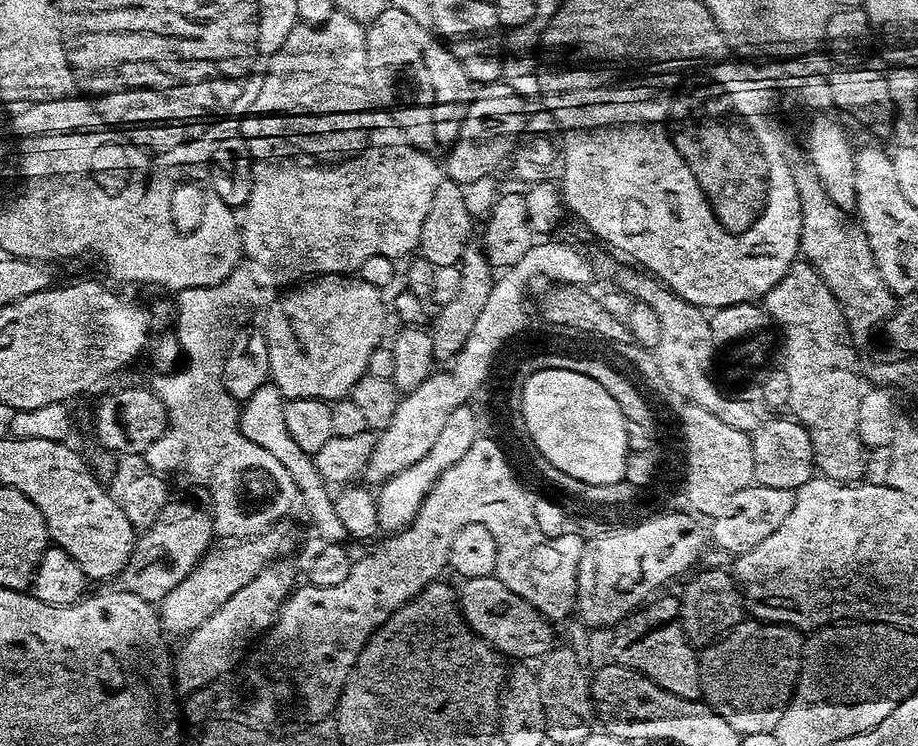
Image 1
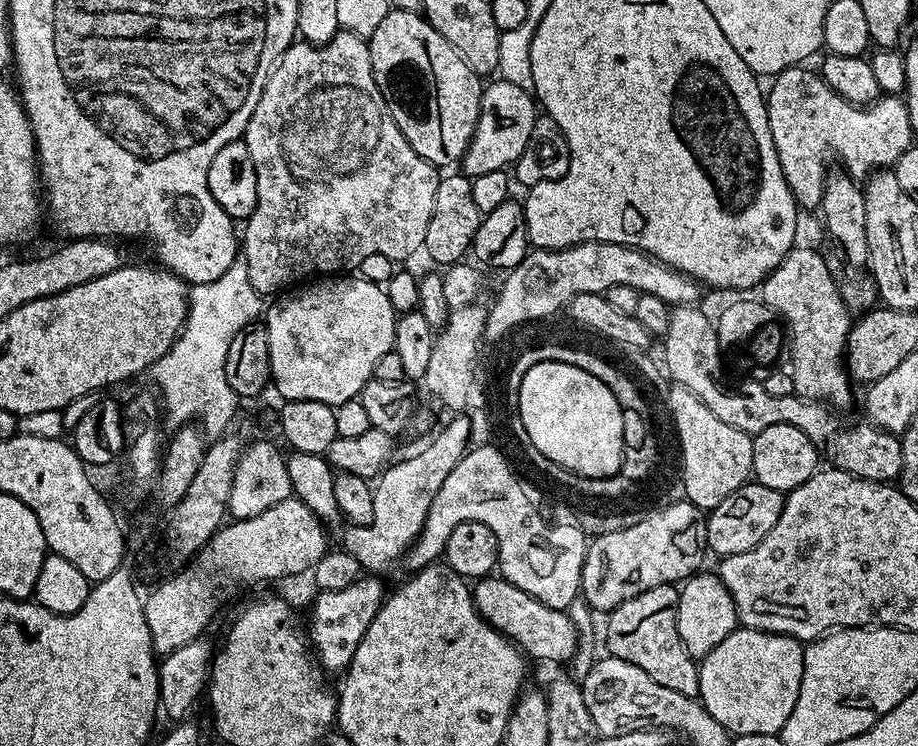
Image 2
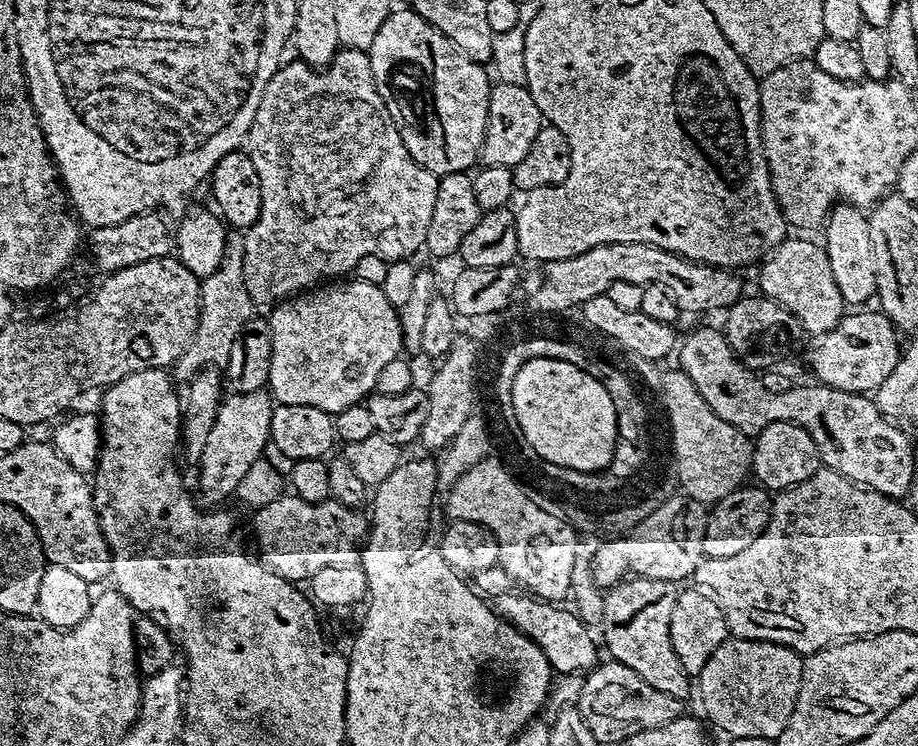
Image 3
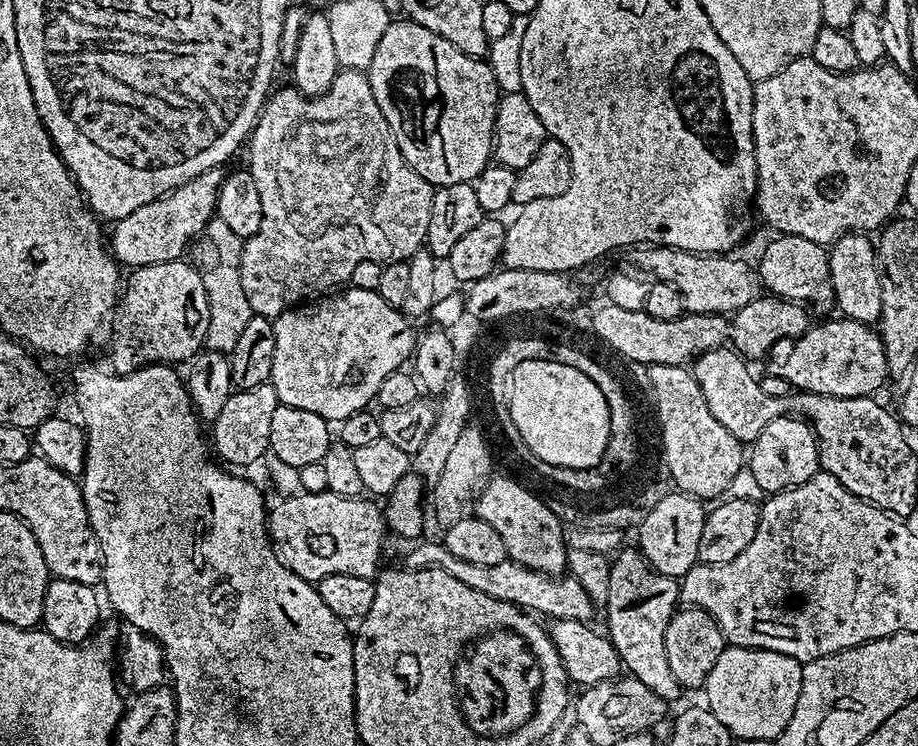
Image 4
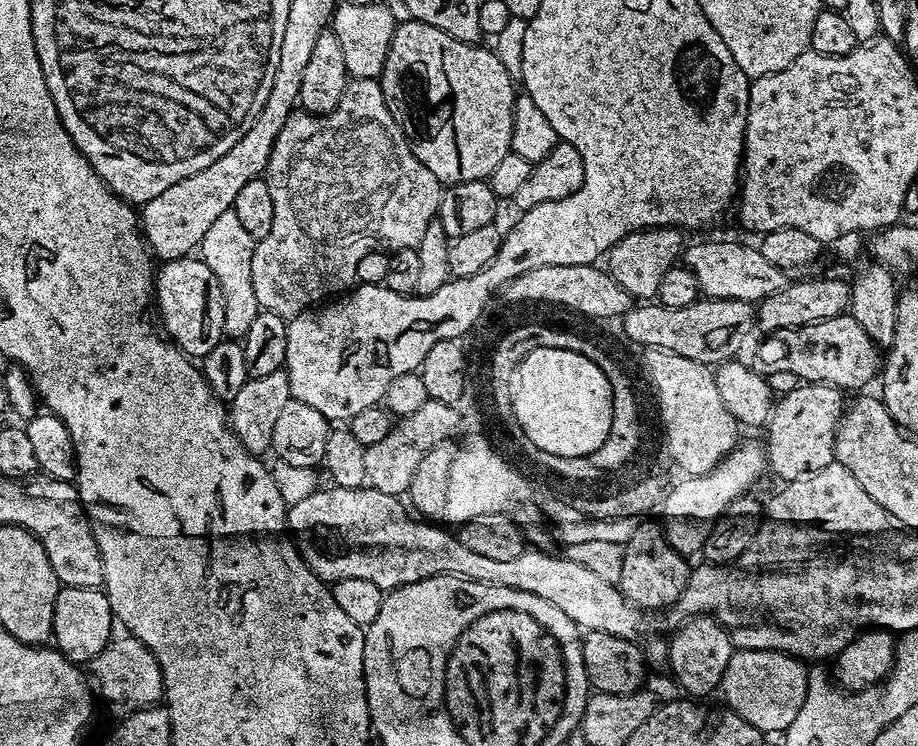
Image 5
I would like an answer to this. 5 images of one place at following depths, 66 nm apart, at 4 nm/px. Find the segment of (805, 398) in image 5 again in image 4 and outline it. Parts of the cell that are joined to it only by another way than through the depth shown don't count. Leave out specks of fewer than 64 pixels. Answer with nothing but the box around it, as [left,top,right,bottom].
[750,414,821,493]

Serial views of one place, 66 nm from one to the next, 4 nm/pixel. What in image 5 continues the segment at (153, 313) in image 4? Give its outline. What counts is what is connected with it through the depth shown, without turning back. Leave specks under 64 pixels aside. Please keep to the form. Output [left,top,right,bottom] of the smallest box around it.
[154,255,225,358]

